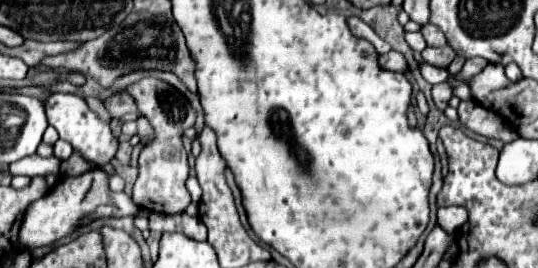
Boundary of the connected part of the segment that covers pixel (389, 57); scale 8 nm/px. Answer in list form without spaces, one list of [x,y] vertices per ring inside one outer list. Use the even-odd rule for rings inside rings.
[[[389,51],[389,53],[381,55],[381,65],[385,69],[393,69],[393,71],[399,71],[399,73],[407,73],[407,63],[405,63],[403,55],[397,53],[397,51]]]

